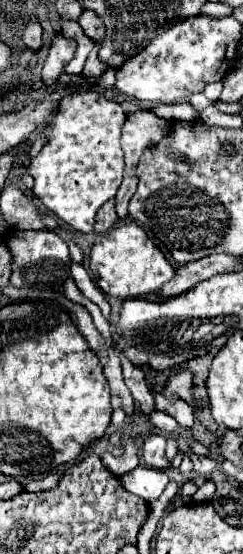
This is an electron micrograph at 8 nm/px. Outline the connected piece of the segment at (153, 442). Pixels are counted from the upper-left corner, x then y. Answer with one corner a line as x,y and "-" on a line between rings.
149,436
143,444
141,458
143,458
143,464
147,464
147,466
167,468
169,462
165,458
165,438
163,436

